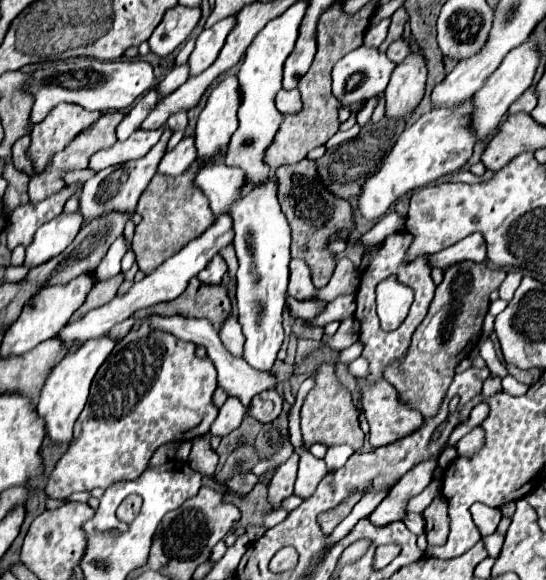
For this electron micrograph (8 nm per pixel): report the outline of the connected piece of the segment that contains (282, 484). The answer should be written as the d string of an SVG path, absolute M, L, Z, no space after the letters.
M291 454L291 458L287 458L273 472L273 476L269 480L269 490L267 490L267 498L269 498L273 510L281 508L281 502L293 494L293 484L297 478L297 464L299 464L299 456Z

